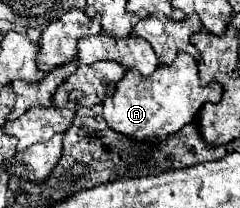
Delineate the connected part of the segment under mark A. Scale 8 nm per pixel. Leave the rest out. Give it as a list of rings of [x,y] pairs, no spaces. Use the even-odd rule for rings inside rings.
[[[178,54],[176,62],[170,66],[160,66],[152,76],[142,76],[136,70],[128,70],[118,82],[114,96],[104,98],[104,120],[108,128],[124,134],[130,140],[142,144],[154,144],[156,140],[166,140],[170,134],[178,132],[182,126],[196,120],[200,108],[206,102],[218,102],[222,88],[218,84],[200,86],[198,64],[188,54]]]

